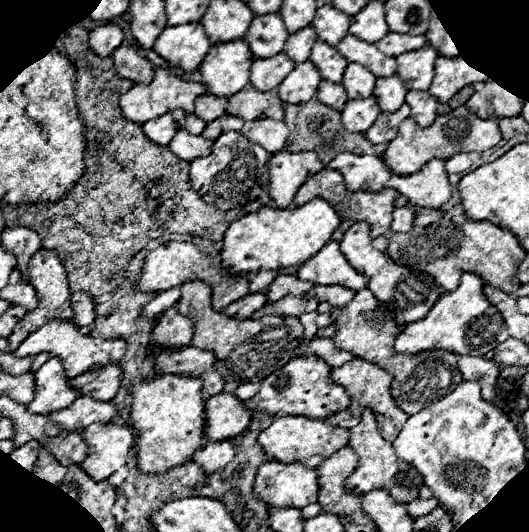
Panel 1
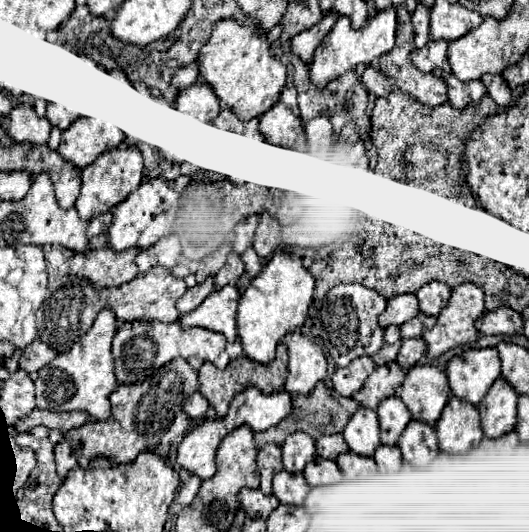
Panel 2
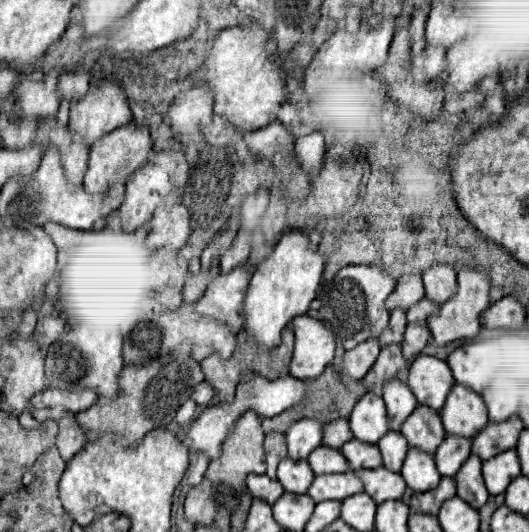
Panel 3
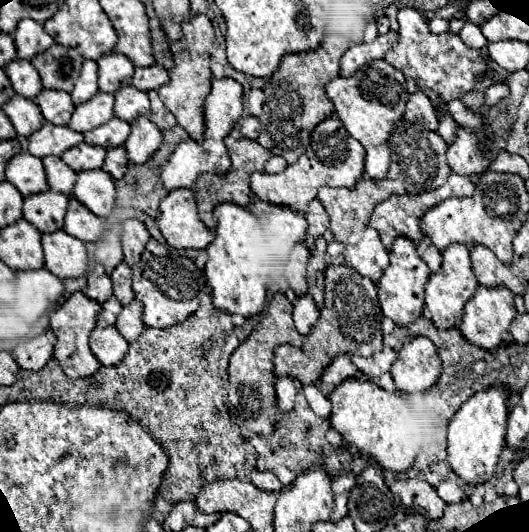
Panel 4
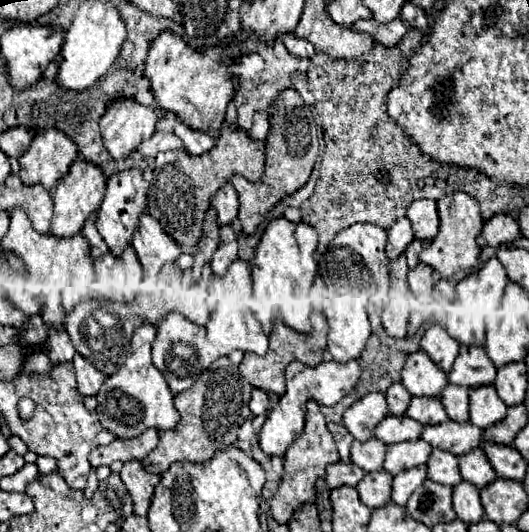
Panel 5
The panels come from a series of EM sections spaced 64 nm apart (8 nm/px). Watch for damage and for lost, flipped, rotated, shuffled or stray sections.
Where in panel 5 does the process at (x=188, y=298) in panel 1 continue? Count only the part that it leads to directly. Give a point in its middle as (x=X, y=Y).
(x=180, y=195)

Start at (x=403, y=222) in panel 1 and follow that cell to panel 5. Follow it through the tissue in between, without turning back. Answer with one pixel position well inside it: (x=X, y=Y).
(x=259, y=400)

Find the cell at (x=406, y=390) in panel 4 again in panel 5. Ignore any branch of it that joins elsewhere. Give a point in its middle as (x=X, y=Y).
(x=126, y=124)

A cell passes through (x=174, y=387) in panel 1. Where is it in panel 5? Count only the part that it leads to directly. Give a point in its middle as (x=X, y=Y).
(x=198, y=85)

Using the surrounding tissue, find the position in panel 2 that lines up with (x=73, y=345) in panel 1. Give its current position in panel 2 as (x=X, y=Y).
(x=355, y=58)

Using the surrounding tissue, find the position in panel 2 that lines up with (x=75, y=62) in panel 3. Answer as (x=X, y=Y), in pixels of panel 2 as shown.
(x=84, y=40)

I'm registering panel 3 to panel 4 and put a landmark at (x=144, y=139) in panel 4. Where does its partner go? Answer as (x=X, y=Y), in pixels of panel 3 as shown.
(x=301, y=437)

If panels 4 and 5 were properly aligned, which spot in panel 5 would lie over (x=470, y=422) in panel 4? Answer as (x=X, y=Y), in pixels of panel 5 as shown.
(x=89, y=68)

